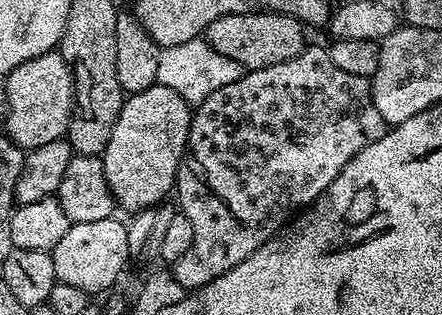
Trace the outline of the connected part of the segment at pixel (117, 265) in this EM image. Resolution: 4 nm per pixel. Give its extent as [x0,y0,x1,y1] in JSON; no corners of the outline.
[52,218,132,294]

